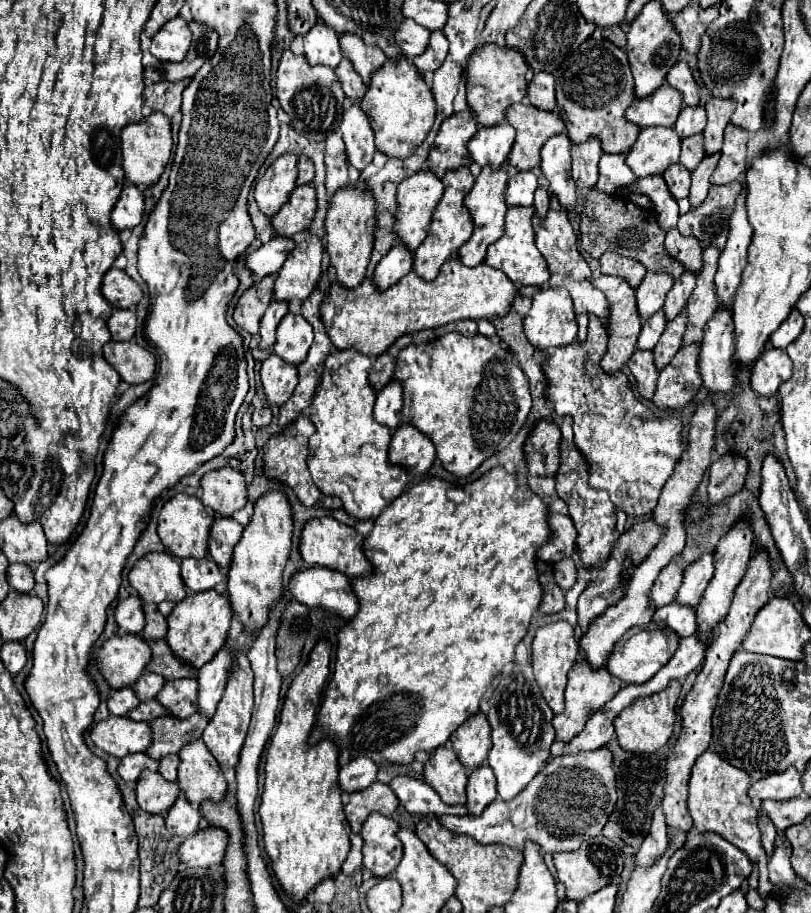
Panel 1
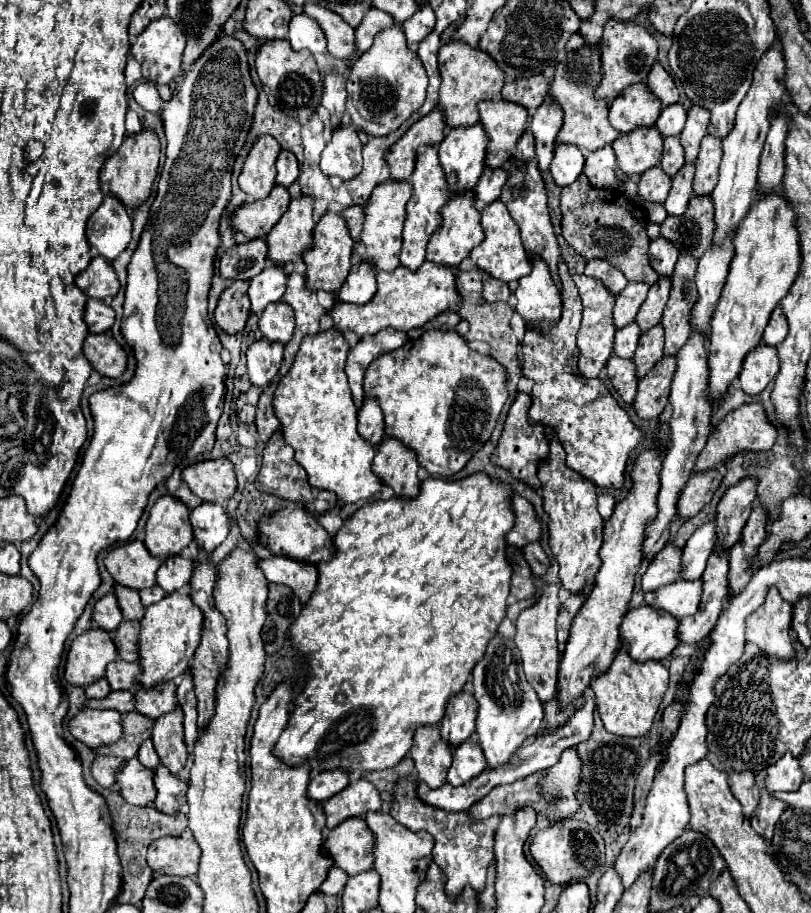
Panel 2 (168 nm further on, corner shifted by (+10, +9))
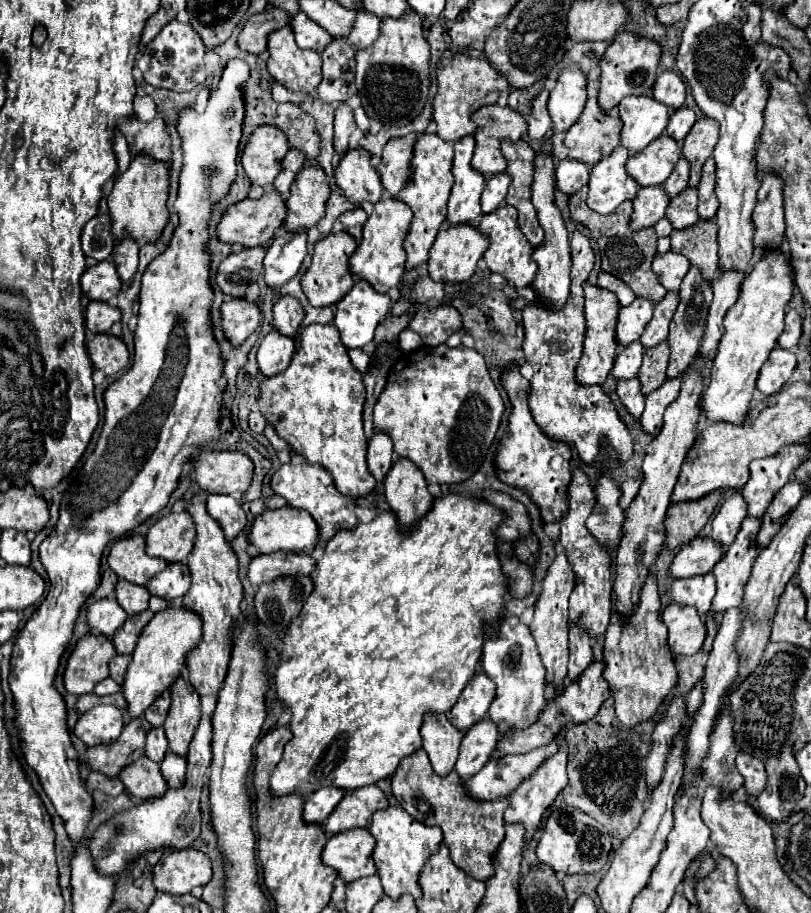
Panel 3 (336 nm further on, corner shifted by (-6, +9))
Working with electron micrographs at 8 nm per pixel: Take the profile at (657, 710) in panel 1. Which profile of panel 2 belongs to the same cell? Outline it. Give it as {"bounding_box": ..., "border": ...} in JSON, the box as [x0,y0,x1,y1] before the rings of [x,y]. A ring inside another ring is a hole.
{"bounding_box":[590,648,668,738],"border":[[[620,648],[608,672],[592,680],[590,688],[594,690],[598,712],[608,732],[616,736],[632,736],[632,738],[646,736],[646,732],[652,728],[662,696],[668,688],[668,670],[658,660],[636,662],[628,656],[626,648]]]}

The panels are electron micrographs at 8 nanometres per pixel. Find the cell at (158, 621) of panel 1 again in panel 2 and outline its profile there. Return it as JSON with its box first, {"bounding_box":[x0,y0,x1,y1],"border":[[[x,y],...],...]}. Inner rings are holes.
{"bounding_box":[114,586,146,622],"border":[[[114,586],[114,594],[118,598],[118,606],[122,610],[122,616],[124,620],[134,620],[134,622],[140,622],[144,618],[144,612],[146,608],[142,606],[142,600],[140,600],[140,594],[138,590],[132,590],[132,588],[124,588],[124,586]]]}

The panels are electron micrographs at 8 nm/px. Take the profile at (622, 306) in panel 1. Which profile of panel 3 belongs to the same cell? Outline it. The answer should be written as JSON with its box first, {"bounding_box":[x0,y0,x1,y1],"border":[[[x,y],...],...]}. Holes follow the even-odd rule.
{"bounding_box":[576,282,618,386],"border":[[[588,282],[582,284],[584,288],[584,318],[586,318],[586,336],[584,336],[584,350],[582,358],[576,366],[576,382],[586,386],[602,386],[606,376],[612,370],[614,358],[616,358],[616,318],[618,318],[618,300],[612,292],[602,290],[598,286],[592,286]]]}

